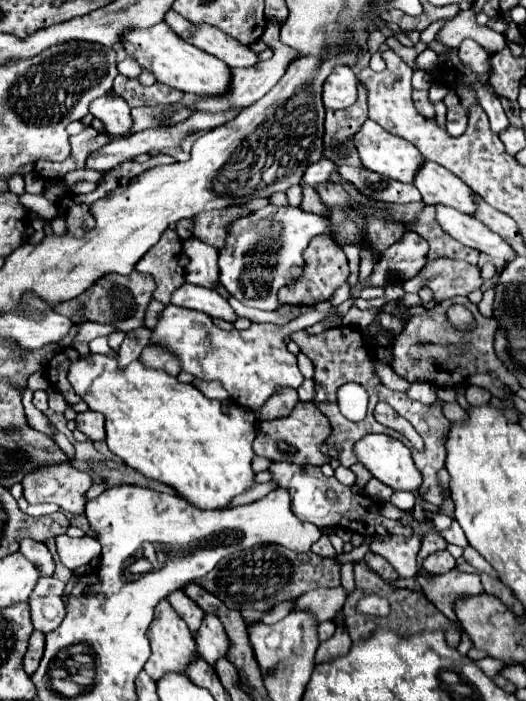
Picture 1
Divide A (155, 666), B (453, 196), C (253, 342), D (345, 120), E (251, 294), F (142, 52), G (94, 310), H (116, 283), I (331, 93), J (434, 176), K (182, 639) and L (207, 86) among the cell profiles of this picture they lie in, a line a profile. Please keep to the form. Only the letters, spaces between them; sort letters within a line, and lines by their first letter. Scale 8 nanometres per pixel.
A K
B J
C
D
E
F L
G H
I

